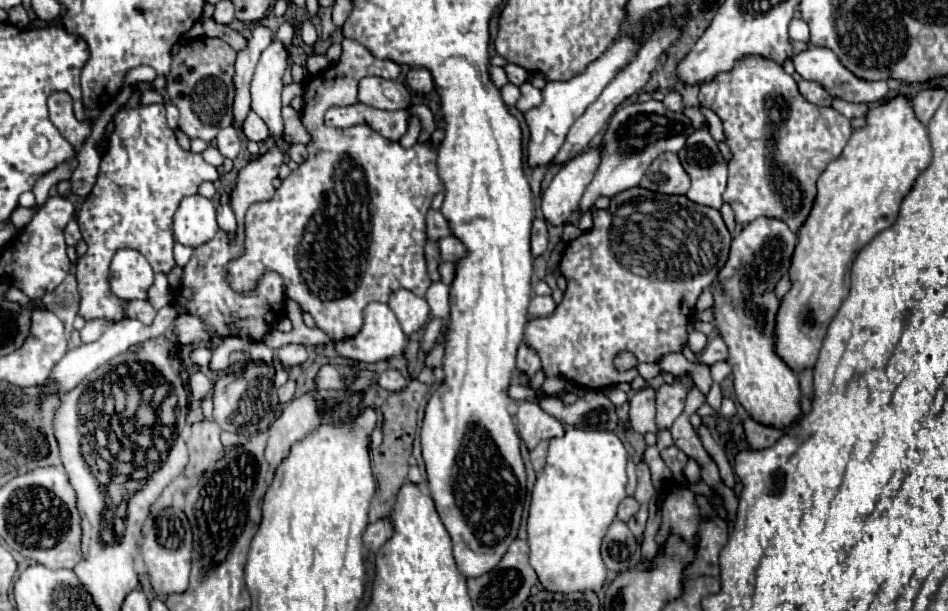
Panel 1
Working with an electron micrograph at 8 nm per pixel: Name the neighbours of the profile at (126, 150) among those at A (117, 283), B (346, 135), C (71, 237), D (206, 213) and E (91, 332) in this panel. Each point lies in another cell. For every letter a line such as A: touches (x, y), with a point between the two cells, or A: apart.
A: touches (110, 264)
B: apart
C: touches (78, 227)
D: touches (174, 214)
E: touches (98, 318)

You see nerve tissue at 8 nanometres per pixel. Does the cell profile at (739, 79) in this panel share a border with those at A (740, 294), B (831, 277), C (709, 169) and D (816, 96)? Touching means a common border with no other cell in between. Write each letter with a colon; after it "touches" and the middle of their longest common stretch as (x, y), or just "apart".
A: touches (774, 219)
B: touches (820, 175)
C: touches (725, 183)
D: touches (808, 100)

